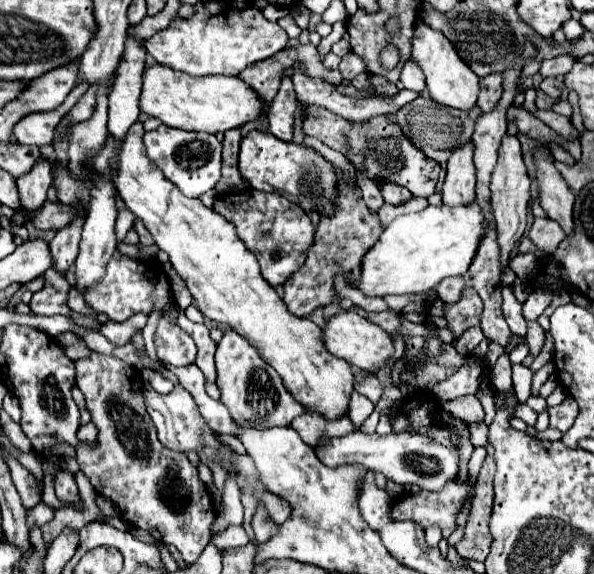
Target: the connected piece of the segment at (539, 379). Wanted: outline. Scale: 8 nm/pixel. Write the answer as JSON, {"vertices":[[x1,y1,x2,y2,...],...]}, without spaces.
{"vertices":[[549,361,547,365,543,365,537,373,533,373,533,389,531,389,533,395,539,395,539,387,541,387,553,373,555,373,555,365,553,365,551,361]]}

